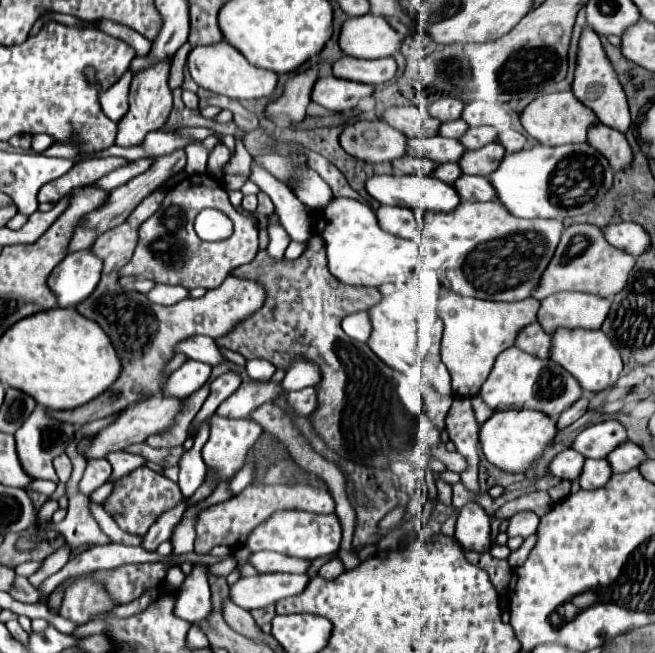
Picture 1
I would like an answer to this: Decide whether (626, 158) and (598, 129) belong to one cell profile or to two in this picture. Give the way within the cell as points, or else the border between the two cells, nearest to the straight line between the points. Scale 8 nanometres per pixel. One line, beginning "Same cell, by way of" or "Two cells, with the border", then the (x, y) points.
Same cell, by way of (622, 149), (611, 147)

